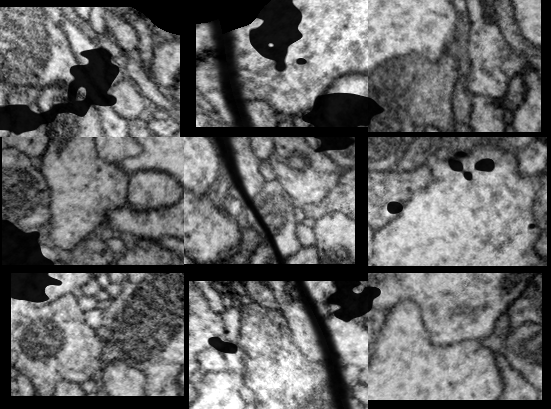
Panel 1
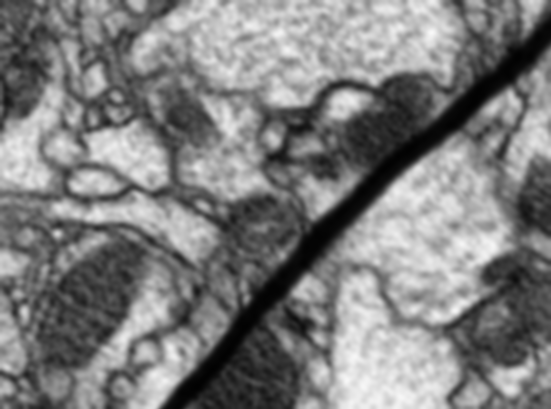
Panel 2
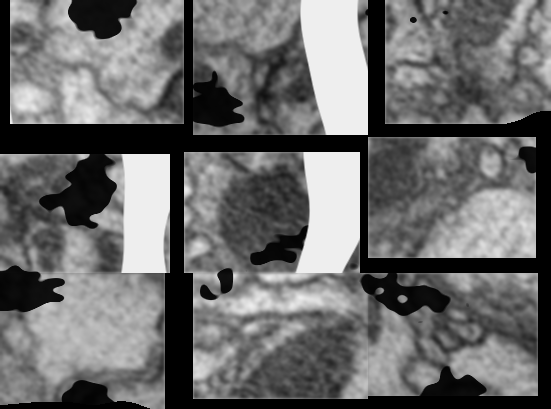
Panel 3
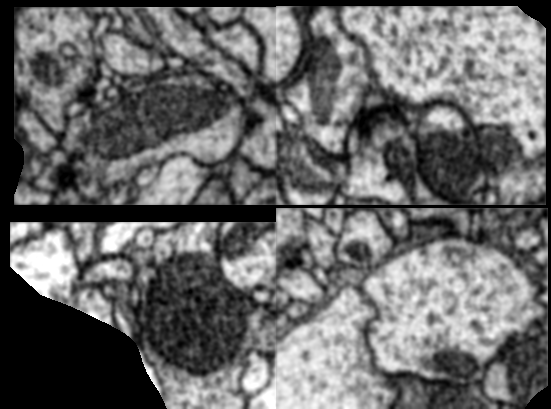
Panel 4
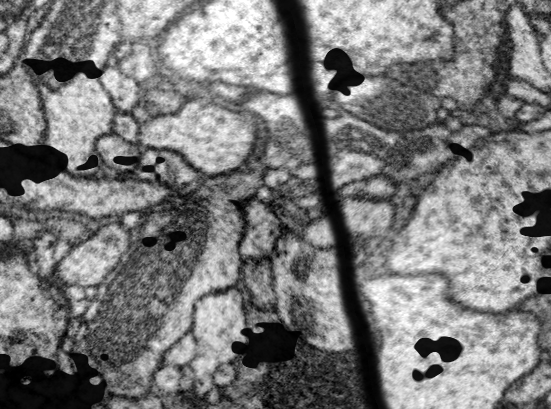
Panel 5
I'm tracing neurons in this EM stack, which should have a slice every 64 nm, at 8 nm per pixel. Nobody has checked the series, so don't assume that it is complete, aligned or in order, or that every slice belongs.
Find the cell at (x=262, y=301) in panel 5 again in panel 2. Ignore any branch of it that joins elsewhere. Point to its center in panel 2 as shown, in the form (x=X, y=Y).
(x=222, y=279)

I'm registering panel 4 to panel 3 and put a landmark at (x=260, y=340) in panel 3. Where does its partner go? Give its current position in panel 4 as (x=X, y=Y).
(x=168, y=73)

